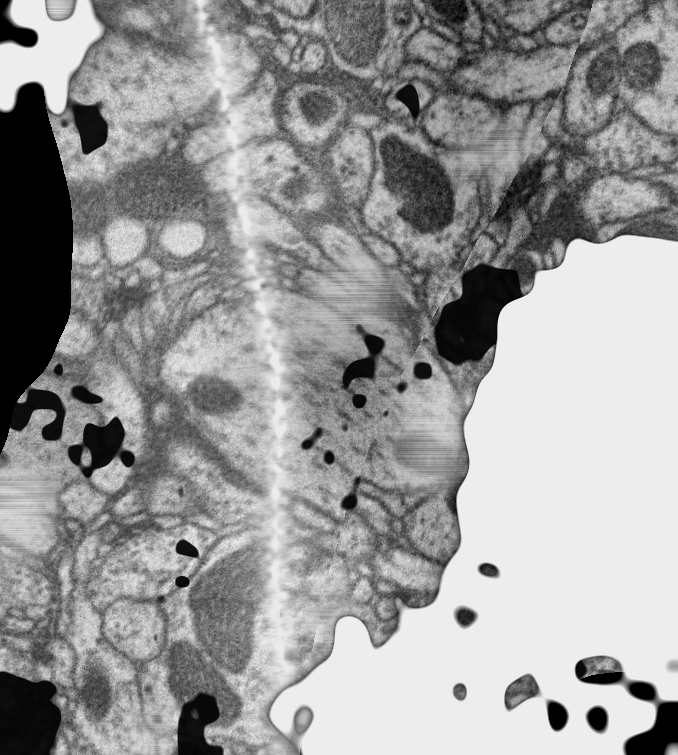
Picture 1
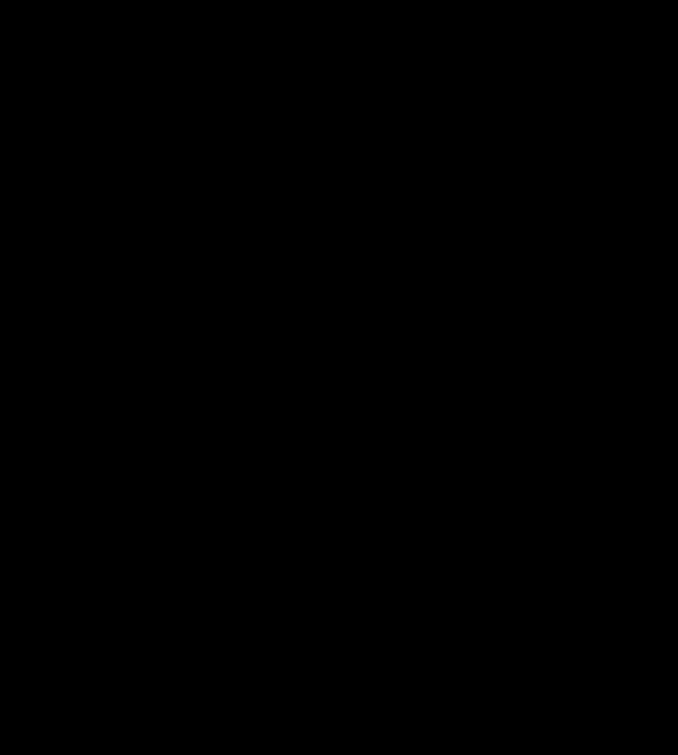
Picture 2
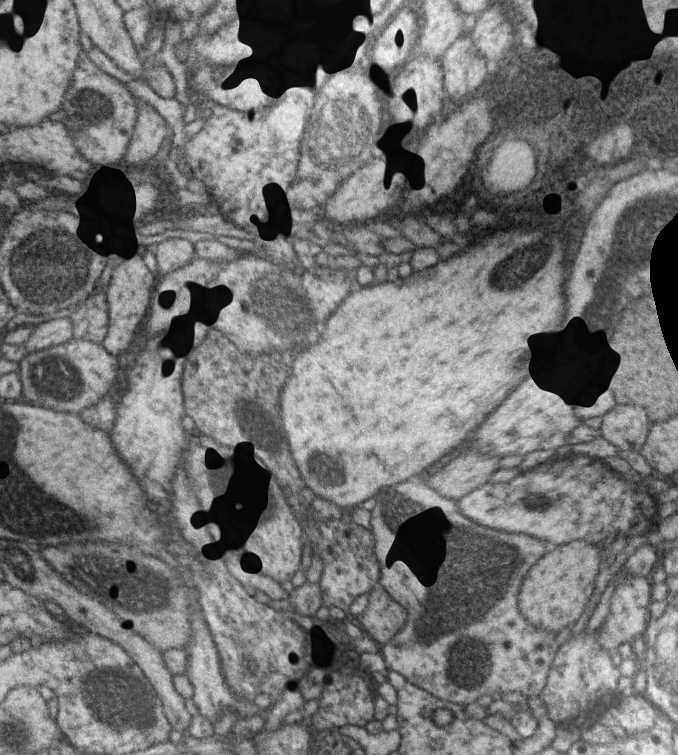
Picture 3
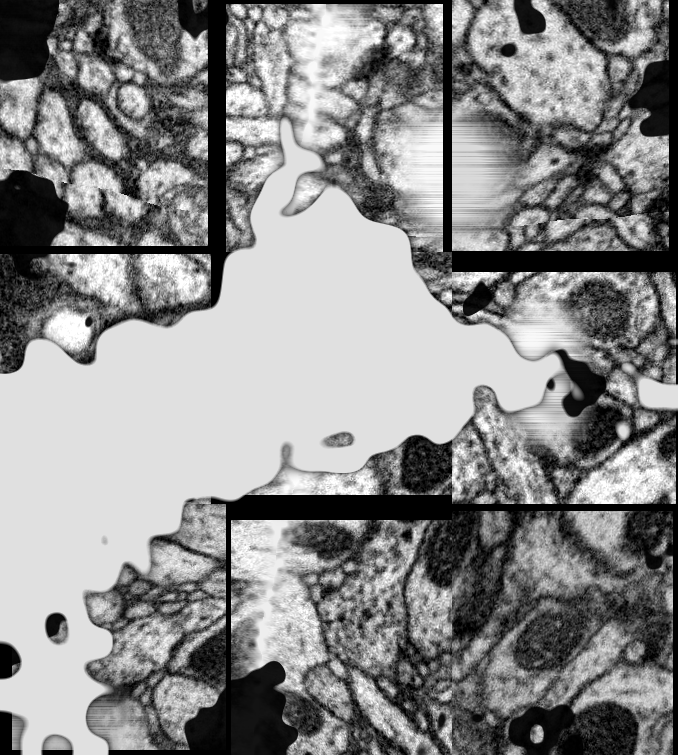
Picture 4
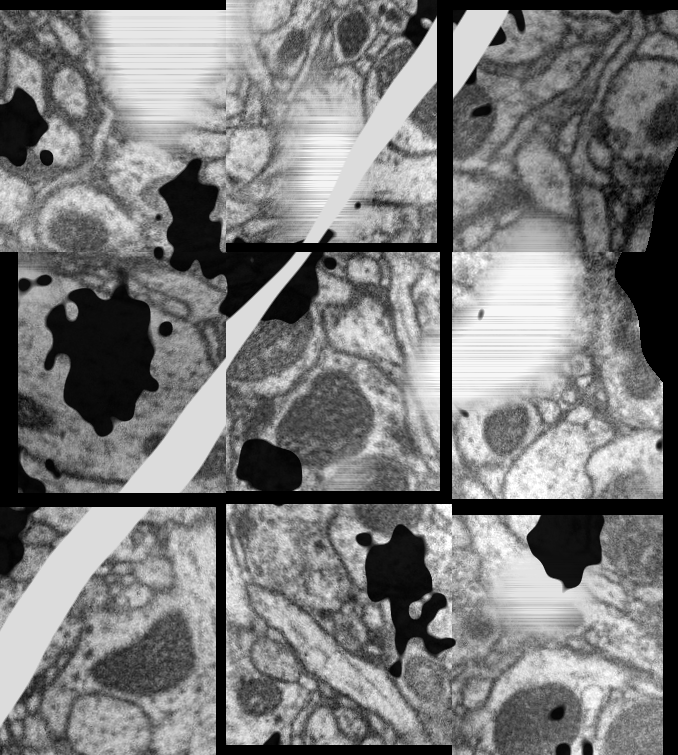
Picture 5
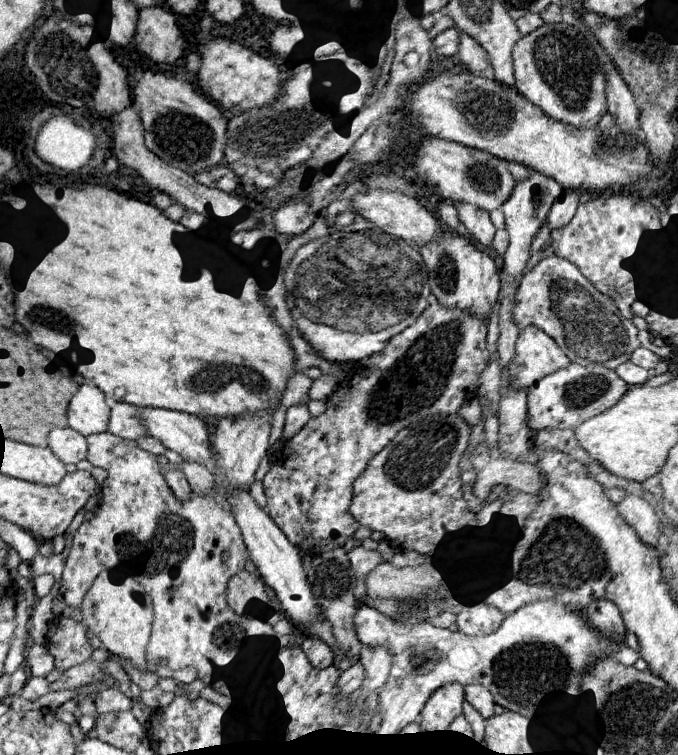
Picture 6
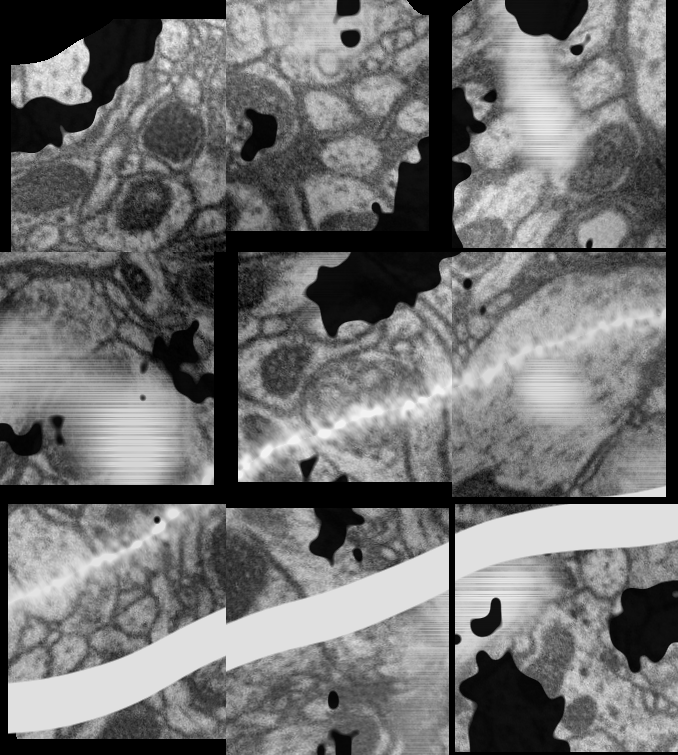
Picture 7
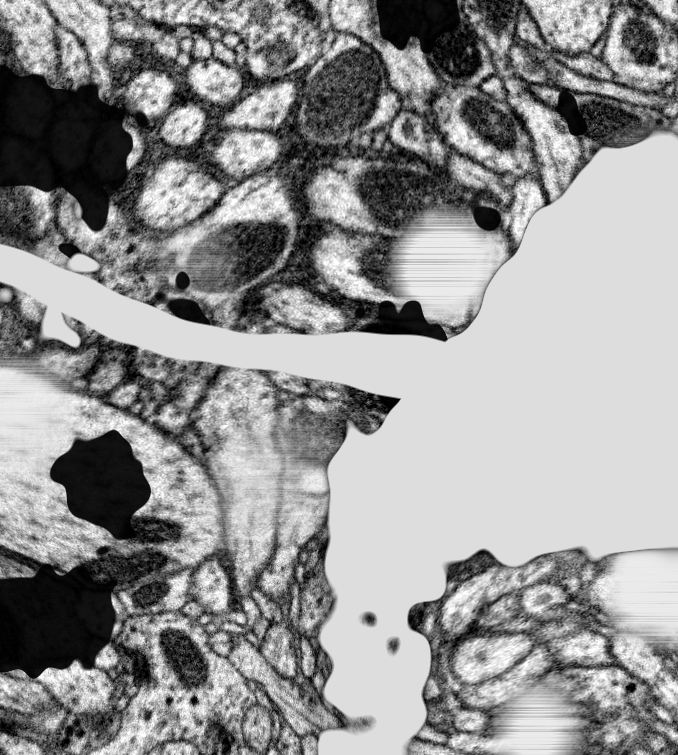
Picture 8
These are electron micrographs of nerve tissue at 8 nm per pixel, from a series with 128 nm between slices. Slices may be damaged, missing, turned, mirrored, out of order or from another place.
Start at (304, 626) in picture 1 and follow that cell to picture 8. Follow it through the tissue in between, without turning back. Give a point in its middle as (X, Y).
(258, 729)

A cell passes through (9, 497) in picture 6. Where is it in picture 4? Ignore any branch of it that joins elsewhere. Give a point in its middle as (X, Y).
(122, 659)

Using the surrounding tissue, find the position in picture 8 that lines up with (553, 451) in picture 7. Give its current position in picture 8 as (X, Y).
(72, 541)

